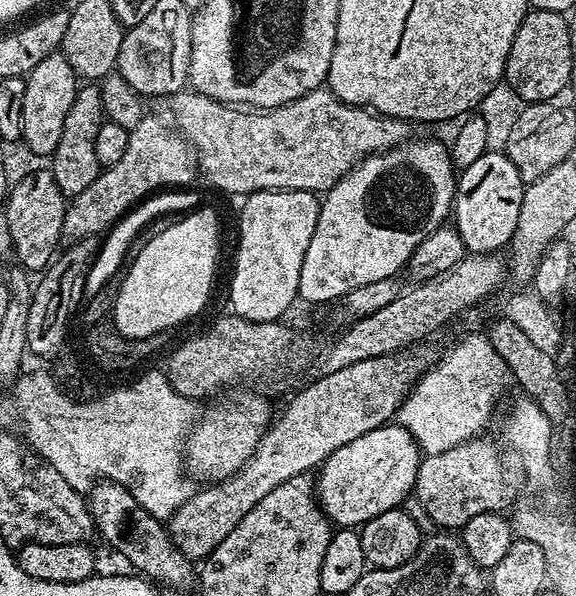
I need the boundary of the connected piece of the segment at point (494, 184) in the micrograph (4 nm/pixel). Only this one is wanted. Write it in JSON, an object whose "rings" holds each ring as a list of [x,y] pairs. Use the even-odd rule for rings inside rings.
{"rings":[[[487,152],[478,160],[460,170],[456,178],[452,222],[458,227],[467,251],[471,254],[497,254],[505,251],[516,232],[516,220],[520,220],[520,204],[524,204],[523,183],[520,172],[516,172],[516,164],[505,152]]]}

